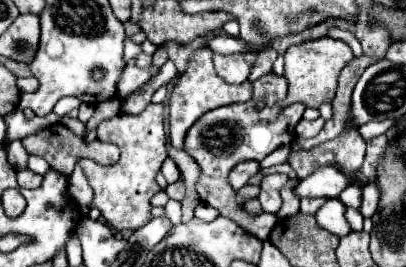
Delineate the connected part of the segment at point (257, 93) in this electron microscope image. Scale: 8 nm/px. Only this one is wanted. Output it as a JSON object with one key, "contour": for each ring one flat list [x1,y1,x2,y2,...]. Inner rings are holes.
{"contour":[[273,72,267,76,261,76,253,82,253,98,245,104,229,104,223,108,215,108,197,120,185,138,185,152,189,152,197,164,201,166,203,174,197,182,197,192,203,202,211,204,219,210,221,216,231,218,237,222,243,230,257,236,259,240,269,240,269,232,277,224,277,216,269,212,261,212,257,216,247,214,237,204,237,192,229,186,229,172,245,160,263,160,267,154,271,154,275,148,283,144,291,144,295,140,295,124,301,120,305,106,303,104,291,104,287,108,281,108,283,100,287,96,287,82,283,76,275,76],[263,102,265,106,257,110,257,104]]}

